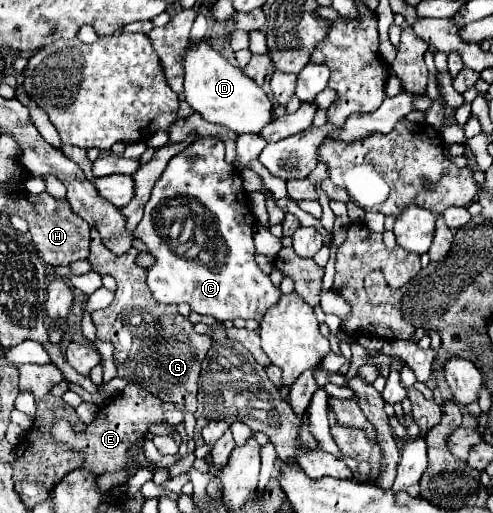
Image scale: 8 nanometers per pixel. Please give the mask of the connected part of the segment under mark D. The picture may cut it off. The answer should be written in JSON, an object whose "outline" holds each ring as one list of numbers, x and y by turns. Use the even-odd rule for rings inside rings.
{"outline":[[206,37,198,43,190,41,182,67,184,97,206,121,220,123,234,133,260,133,260,129,272,121,272,103,266,93,238,67,230,65,218,51,214,51]]}

